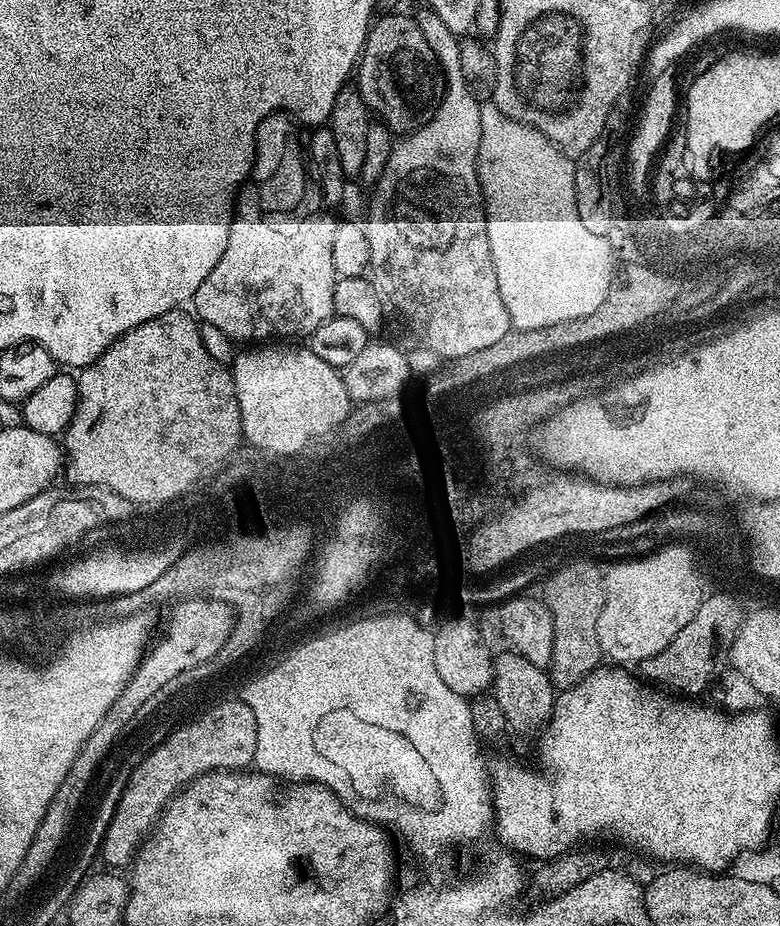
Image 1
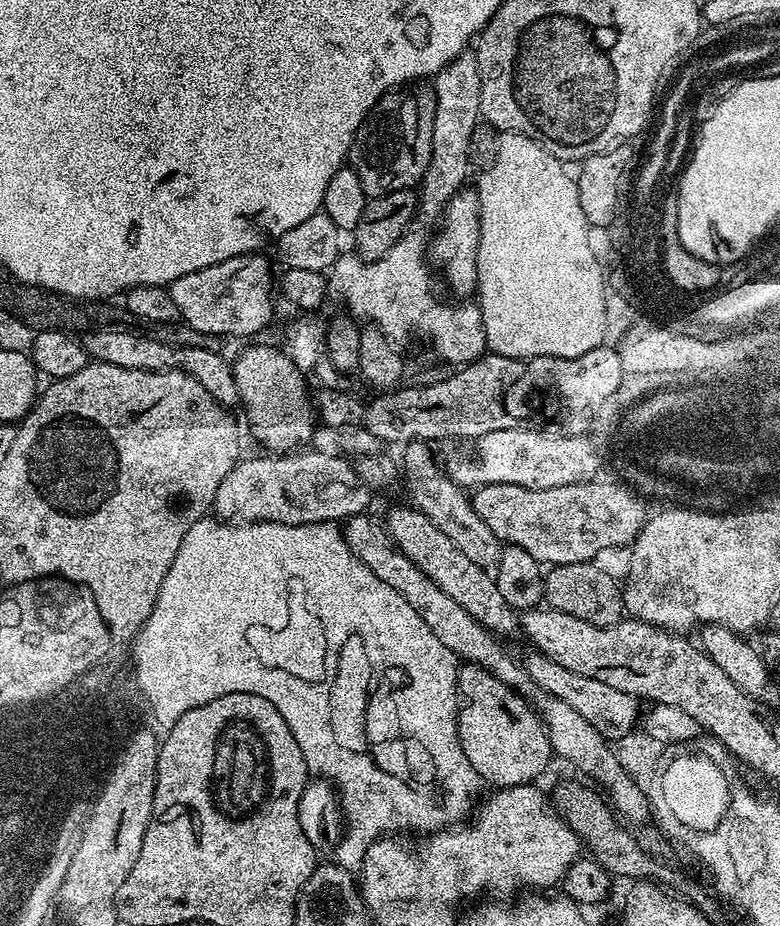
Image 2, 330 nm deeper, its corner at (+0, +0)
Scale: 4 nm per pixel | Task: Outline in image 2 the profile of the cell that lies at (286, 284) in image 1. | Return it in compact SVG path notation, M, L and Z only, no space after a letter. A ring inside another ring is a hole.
M264 254L226 258L226 262L194 270L194 274L182 274L170 291L179 319L204 336L256 336L274 320L274 272L272 276Z

